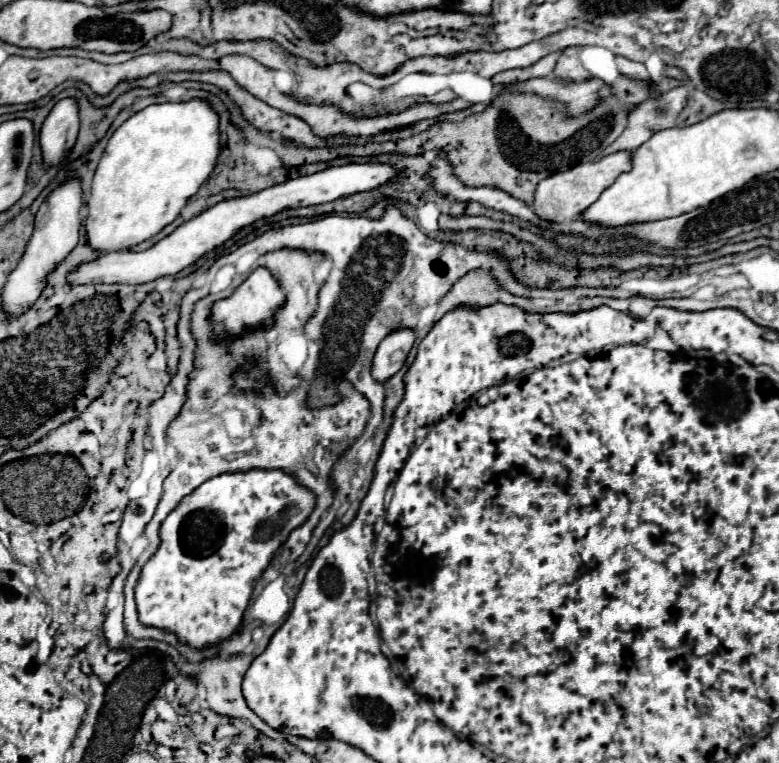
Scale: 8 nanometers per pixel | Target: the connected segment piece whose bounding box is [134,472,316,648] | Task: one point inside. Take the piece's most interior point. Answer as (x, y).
(198, 585)

